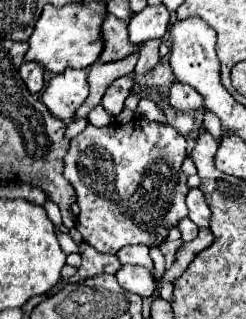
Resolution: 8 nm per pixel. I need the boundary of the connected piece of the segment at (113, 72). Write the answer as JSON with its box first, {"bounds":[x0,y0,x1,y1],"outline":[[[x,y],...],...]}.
{"bounds":[72,45,140,121],"outline":[[[138,45],[138,51],[120,59],[120,61],[112,61],[112,63],[100,63],[96,61],[90,71],[88,71],[88,83],[90,83],[90,95],[86,97],[86,101],[82,103],[82,107],[76,111],[76,115],[72,117],[72,121],[76,119],[82,119],[82,117],[88,117],[88,113],[102,101],[106,89],[110,87],[110,83],[122,75],[130,75],[138,63],[138,55],[140,55],[140,47]]]}

